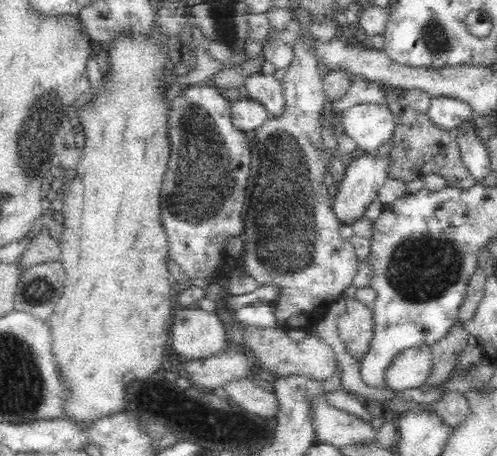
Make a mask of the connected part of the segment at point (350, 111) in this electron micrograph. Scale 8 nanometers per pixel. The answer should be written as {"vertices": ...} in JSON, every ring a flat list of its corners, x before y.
{"vertices":[[356,104,341,112,342,128,365,153,386,144,395,132,392,111,384,104]]}

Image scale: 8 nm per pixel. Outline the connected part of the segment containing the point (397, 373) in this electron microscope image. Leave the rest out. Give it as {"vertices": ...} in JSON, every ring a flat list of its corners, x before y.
{"vertices":[[430,347,403,349,384,372,384,385,396,393,418,389,432,370]]}

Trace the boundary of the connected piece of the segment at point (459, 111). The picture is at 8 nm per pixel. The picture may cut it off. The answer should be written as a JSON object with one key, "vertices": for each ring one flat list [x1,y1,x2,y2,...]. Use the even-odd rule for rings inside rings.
{"vertices":[[440,96,440,98,432,98,427,115,435,126,455,133,460,126,473,121,475,114,465,102]]}

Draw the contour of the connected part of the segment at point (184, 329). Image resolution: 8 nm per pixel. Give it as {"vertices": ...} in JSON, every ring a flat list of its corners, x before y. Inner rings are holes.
{"vertices":[[197,305,175,310,171,324,173,349,179,353,180,360,208,359,224,352,229,346,226,340,225,324,215,311,207,312]]}

